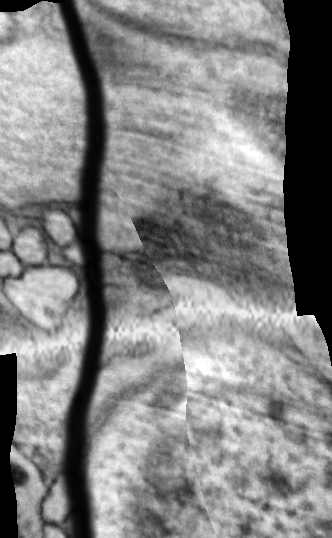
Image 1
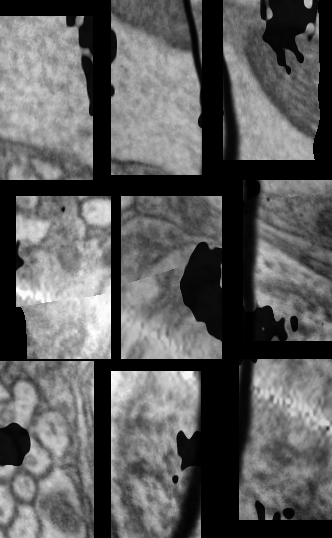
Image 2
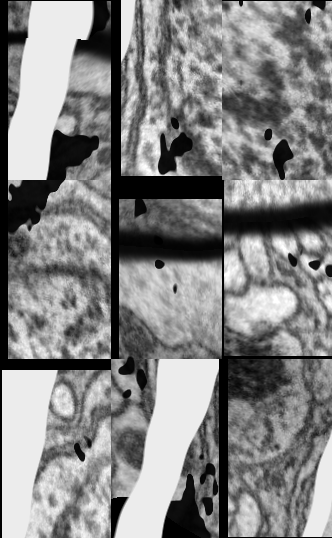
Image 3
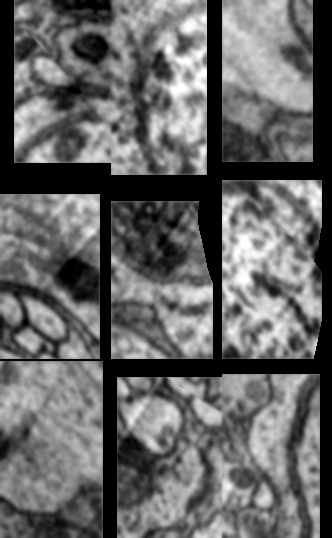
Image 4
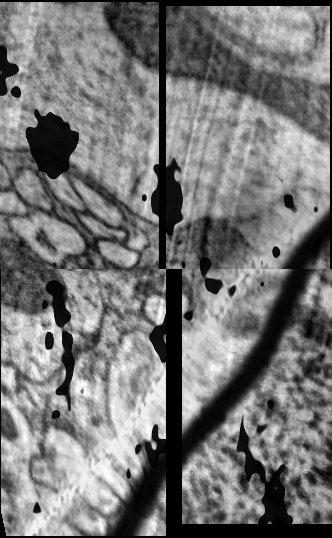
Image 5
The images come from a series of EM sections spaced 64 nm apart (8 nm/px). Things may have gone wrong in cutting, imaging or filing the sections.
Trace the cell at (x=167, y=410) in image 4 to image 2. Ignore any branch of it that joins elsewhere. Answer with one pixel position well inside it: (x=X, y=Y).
(x=23, y=233)

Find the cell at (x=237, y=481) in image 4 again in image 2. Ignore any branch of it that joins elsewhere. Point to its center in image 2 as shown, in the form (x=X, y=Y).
(x=36, y=459)

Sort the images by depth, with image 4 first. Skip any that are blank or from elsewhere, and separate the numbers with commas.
4, 1, 5, 3, 2

